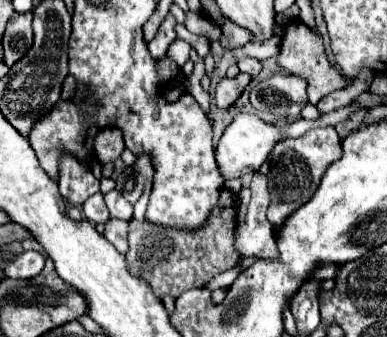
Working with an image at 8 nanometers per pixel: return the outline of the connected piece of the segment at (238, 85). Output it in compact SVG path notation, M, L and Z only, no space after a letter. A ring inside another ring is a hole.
M240 73L238 77L234 77L234 79L222 79L220 83L218 83L218 87L216 87L216 105L220 107L220 109L228 109L240 95L242 95L242 91L246 89L246 85L252 81L252 77L250 75L246 75L246 73Z

